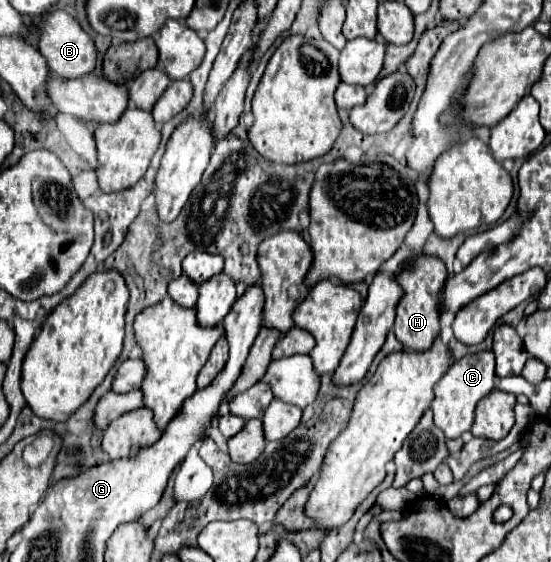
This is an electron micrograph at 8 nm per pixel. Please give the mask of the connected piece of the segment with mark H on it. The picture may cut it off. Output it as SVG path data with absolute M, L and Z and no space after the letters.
M421 255L415 259L415 265L411 265L411 269L403 273L403 277L399 277L399 283L403 285L405 295L403 295L403 301L399 301L393 333L405 349L429 351L433 347L433 341L441 335L441 325L439 325L439 317L443 313L441 311L441 291L445 287L447 275L449 273L443 261L431 255Z

